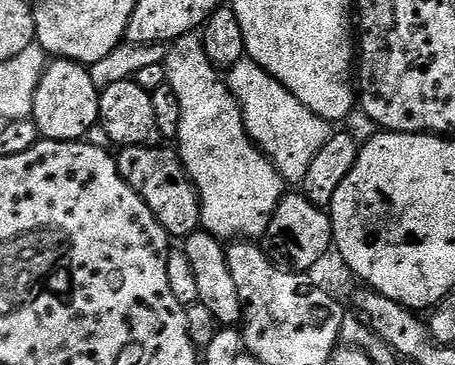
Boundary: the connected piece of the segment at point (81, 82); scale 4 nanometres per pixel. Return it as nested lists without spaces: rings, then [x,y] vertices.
[[[54,59],[49,62],[40,79],[40,87],[36,87],[36,99],[34,100],[34,111],[32,122],[39,129],[41,136],[48,141],[81,141],[87,136],[90,128],[98,125],[98,102],[99,89],[92,83],[92,75],[85,64],[77,61],[64,61]]]

